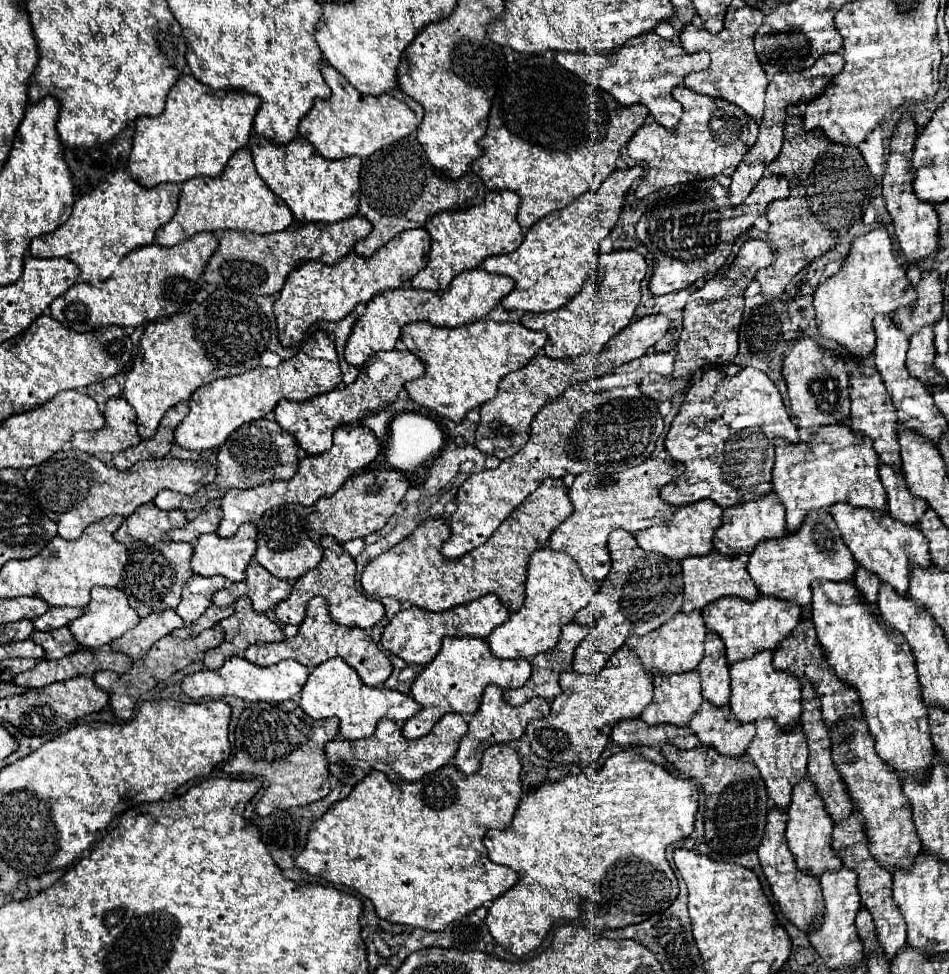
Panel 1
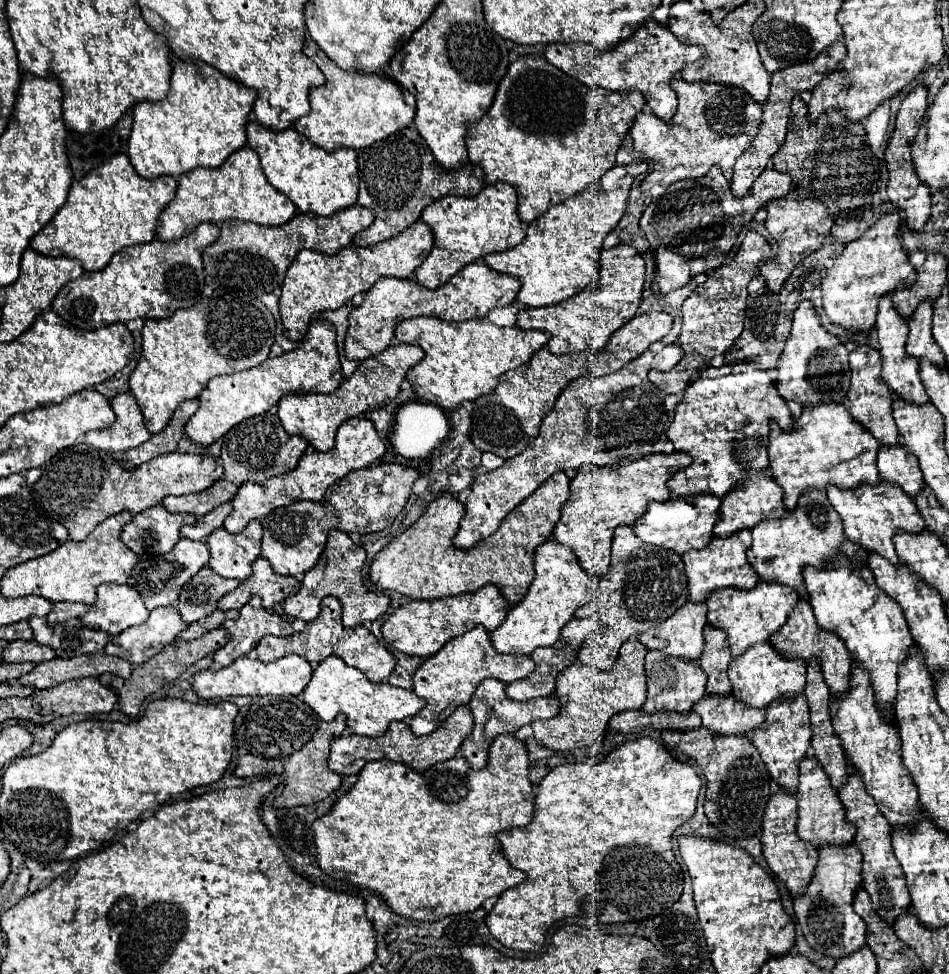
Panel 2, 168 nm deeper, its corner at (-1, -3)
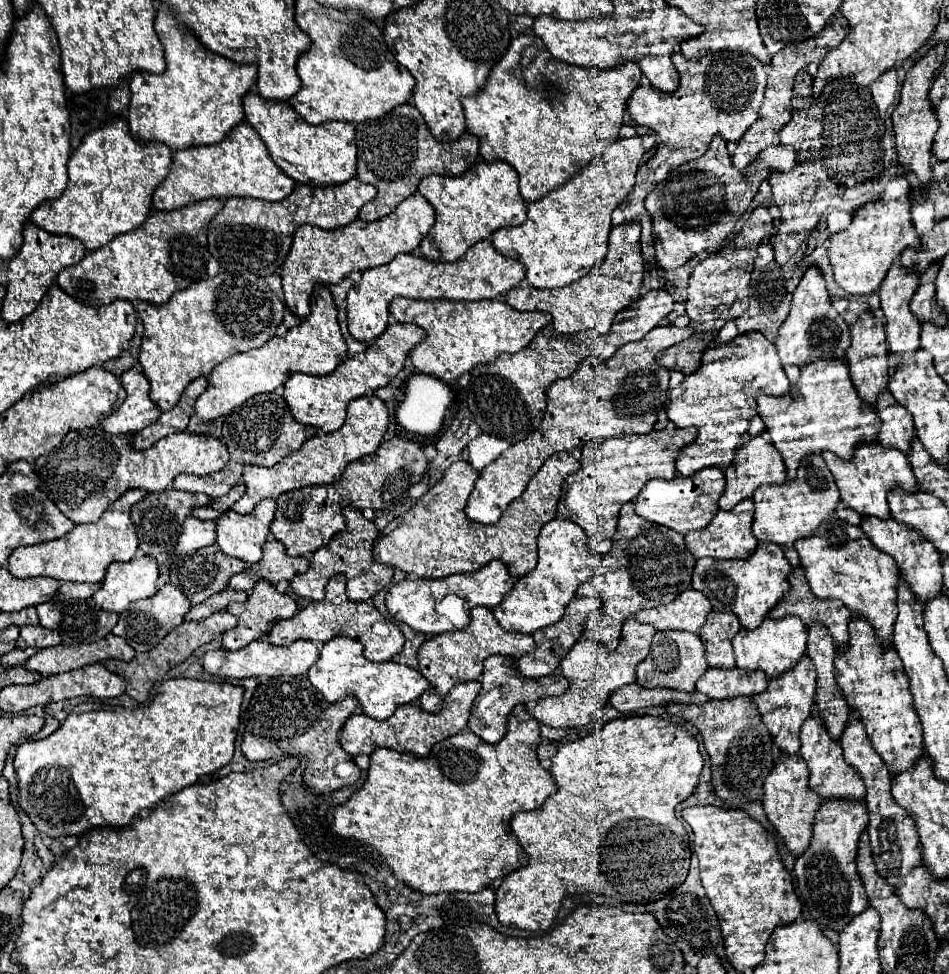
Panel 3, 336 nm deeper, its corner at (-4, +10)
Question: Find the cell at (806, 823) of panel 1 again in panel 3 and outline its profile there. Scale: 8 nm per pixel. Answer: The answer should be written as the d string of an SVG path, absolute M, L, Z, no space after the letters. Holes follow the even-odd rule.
M809 715L807 721L801 727L801 757L807 761L809 767L809 783L811 789L821 797L835 797L835 799L853 799L861 801L865 799L865 783L861 775L843 759L843 749L839 741L831 739L827 735L827 727L823 727L823 721L819 721L819 715Z

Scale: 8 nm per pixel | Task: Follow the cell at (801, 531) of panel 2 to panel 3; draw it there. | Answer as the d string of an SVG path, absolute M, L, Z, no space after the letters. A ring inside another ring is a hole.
M807 455L803 463L799 463L797 477L789 479L781 485L763 485L753 493L755 501L755 521L753 535L759 541L773 541L779 547L793 547L797 539L811 537L815 527L823 521L823 517L835 513L839 503L839 489L835 487L835 479L821 455Z

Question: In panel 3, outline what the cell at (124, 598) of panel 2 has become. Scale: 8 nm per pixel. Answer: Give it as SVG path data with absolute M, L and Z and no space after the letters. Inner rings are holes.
M135 557L127 563L111 563L103 587L93 595L95 603L107 611L121 613L129 603L157 593L159 565L155 557Z

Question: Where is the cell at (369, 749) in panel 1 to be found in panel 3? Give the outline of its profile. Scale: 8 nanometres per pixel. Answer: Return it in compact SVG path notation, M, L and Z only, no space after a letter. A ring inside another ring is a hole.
M467 681L467 683L459 683L455 689L451 689L447 693L447 707L443 707L439 713L425 713L421 707L417 705L401 705L389 719L385 721L375 721L363 713L355 713L347 719L339 741L341 747L349 753L349 755L371 755L377 747L387 747L399 753L411 753L417 757L425 757L431 747L459 731L463 731L467 727L467 719L469 719L469 711L473 705L473 699L477 697L477 693L481 691L481 683L479 681Z

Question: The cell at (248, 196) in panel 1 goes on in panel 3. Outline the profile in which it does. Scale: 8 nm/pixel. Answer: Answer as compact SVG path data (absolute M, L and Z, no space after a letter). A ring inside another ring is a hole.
M245 121L235 125L223 141L215 145L199 145L173 151L173 163L163 183L153 193L153 209L171 211L189 203L209 197L253 197L265 201L281 201L295 187L295 181L287 177L271 159L259 133Z

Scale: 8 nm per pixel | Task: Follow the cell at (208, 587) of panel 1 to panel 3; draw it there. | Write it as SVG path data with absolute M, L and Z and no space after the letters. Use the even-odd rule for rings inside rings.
M209 545L209 547L201 547L199 551L195 551L191 555L171 553L169 579L179 591L183 591L183 595L187 595L191 605L199 605L207 597L211 597L215 593L221 593L227 587L231 575L241 573L245 567L247 567L247 563L243 563L235 557L229 557L229 555L223 555L223 551L219 551L217 545Z

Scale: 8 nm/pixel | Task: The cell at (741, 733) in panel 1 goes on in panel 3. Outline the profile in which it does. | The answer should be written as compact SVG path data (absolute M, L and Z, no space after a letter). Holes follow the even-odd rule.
M707 669L697 681L697 691L709 699L731 699L737 695L757 695L767 689L767 677L763 671L739 671L733 669Z

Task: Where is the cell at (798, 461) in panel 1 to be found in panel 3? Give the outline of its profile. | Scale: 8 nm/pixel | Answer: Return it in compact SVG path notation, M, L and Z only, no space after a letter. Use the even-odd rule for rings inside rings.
M817 359L801 369L799 381L781 397L757 395L757 411L765 423L767 435L783 455L787 477L793 479L799 461L809 453L833 451L841 459L851 459L859 443L875 441L881 423L875 423L875 413L863 409L845 359Z

